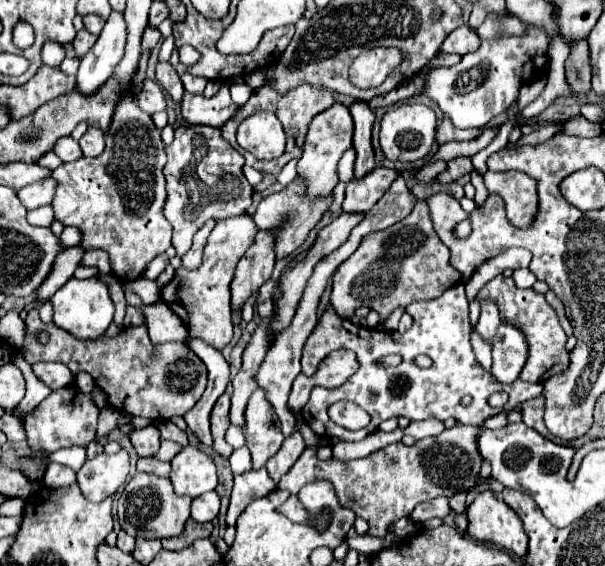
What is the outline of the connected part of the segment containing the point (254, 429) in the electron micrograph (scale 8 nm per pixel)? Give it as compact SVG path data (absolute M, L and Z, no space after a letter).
M257 388L249 398L245 420L247 420L245 424L247 448L251 450L253 468L259 470L283 444L281 422L277 420L277 414L273 412L273 406L269 404L269 400L265 400L265 394L261 392L261 388Z

